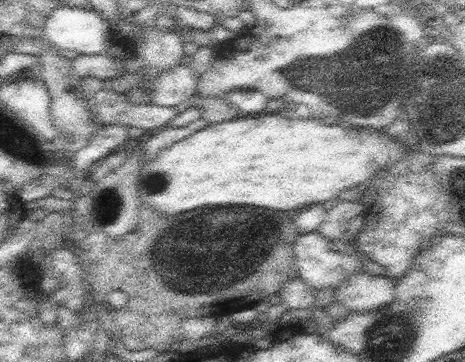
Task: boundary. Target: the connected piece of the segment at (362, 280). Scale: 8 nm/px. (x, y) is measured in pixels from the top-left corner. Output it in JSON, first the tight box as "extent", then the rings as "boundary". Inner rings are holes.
{"extent":[334,272,396,314],"boundary":[[[358,272],[342,281],[334,297],[350,314],[373,313],[386,308],[390,302],[396,302],[395,283],[394,279],[380,274]]]}

